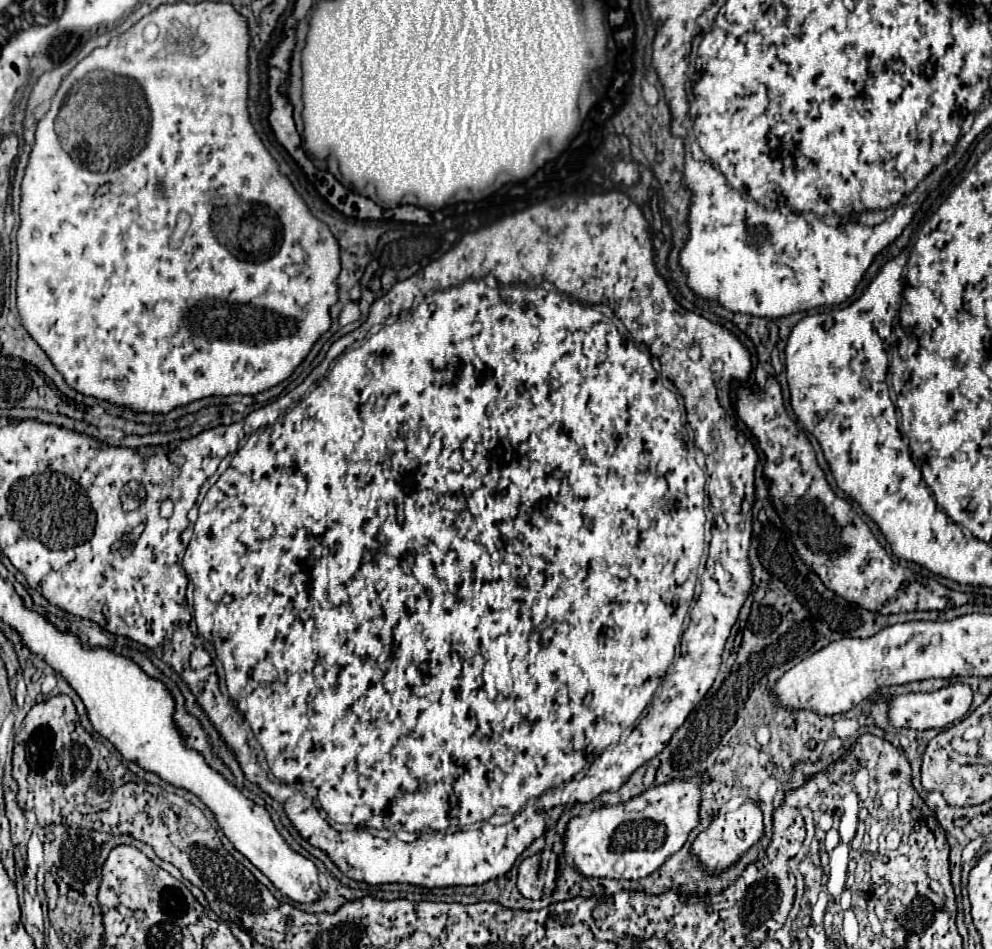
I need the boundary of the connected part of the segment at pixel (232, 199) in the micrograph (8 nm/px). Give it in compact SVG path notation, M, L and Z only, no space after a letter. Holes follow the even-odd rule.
M179 1L175 5L161 5L153 13L145 15L139 23L135 23L129 31L125 31L119 37L113 37L107 47L99 47L91 55L87 55L63 79L59 91L52 98L49 115L45 115L45 119L36 126L35 144L21 183L23 191L21 227L17 231L17 245L19 245L17 309L25 329L49 355L55 369L65 377L65 381L73 389L77 389L83 395L125 405L131 407L133 411L153 411L153 413L167 413L175 407L187 405L191 401L209 395L221 395L221 397L237 393L255 395L285 381L295 371L295 367L299 367L299 363L307 357L313 343L331 327L329 307L337 301L335 279L341 269L339 243L331 235L327 225L309 213L305 201L297 195L289 179L279 173L275 159L263 147L261 139L257 137L249 121L247 113L249 35L247 33L249 29L245 17L241 17L229 3L203 1L197 5L189 5ZM139 87L143 87L143 95L147 97L147 109L151 109L149 119L139 119ZM103 183L111 183L111 187L105 195L97 195L97 189ZM179 213L187 213L191 217L191 225L183 237L183 243L177 249L171 249L169 237L173 233L173 227L176 226ZM247 267L259 267L259 269L257 273L249 275Z

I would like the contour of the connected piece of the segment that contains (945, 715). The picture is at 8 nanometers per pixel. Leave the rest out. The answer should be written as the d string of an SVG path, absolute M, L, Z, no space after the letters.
M951 683L943 689L931 691L931 693L907 693L907 695L897 695L897 697L887 697L887 705L889 705L889 723L897 729L917 729L917 731L925 731L925 729L933 729L933 727L945 727L949 723L953 723L955 719L965 717L965 713L969 711L973 701L973 691L969 685L965 683Z

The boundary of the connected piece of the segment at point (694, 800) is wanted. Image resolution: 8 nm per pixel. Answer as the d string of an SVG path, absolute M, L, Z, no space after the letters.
M695 775L689 781L671 781L667 785L651 787L643 793L643 807L631 809L629 805L617 807L599 807L589 815L573 817L565 829L563 853L573 859L573 869L583 877L595 879L643 879L655 869L659 869L667 857L677 853L687 841L691 829L699 823L699 803L701 803L701 787L703 779Z

